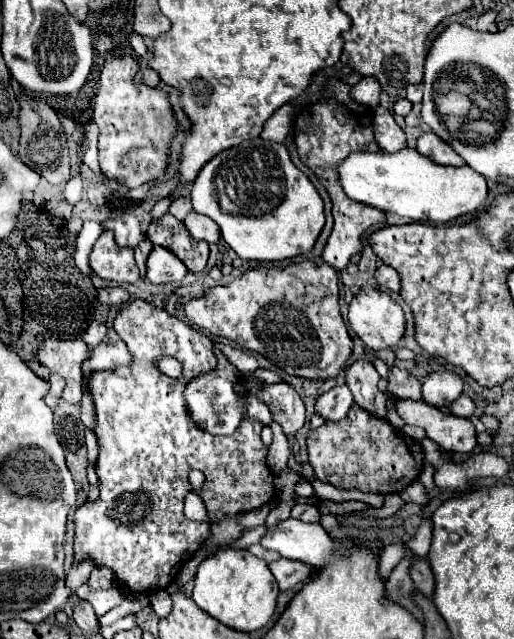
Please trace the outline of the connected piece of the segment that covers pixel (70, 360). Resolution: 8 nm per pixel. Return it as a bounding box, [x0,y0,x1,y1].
[38,340,88,404]

